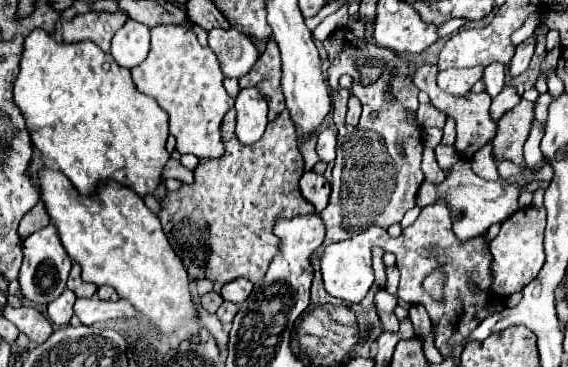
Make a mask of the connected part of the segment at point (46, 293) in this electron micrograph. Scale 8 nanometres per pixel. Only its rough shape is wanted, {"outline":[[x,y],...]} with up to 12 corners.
{"outline":[[56,227],[24,241],[20,295],[48,305],[66,289],[72,261]]}

